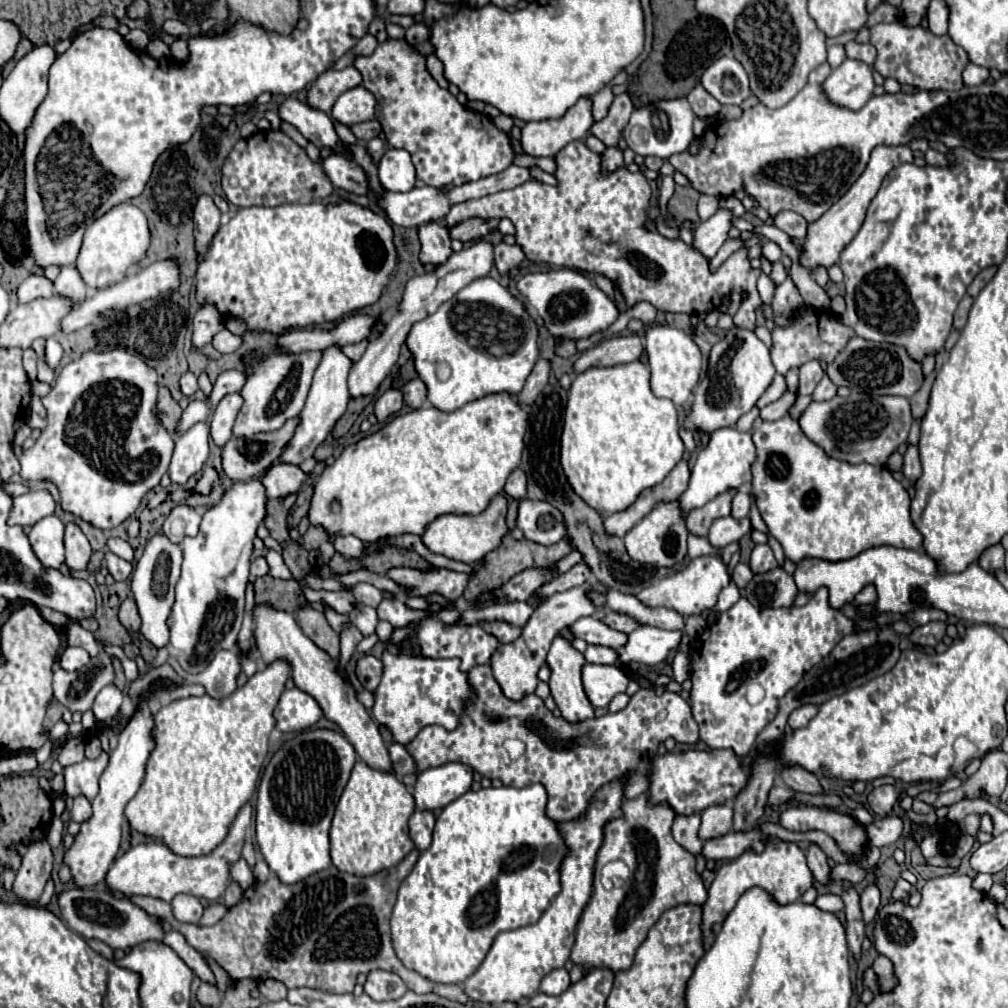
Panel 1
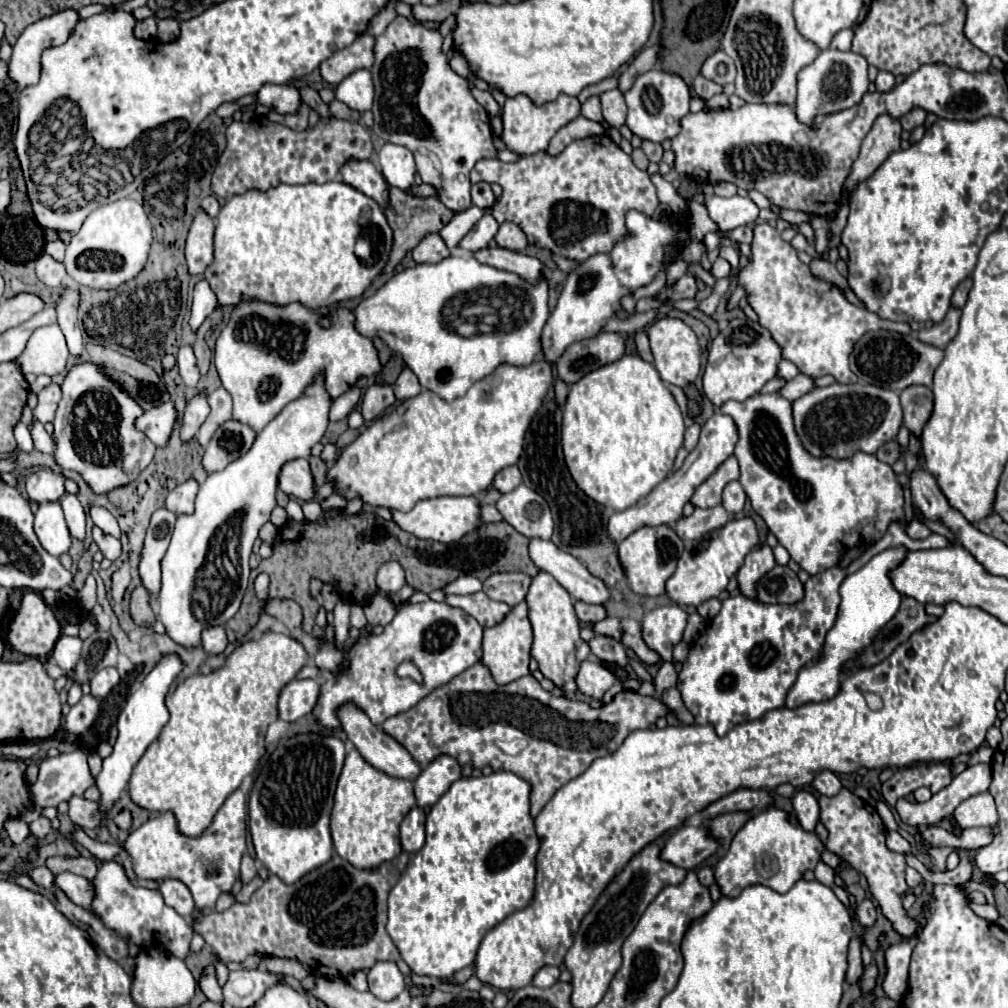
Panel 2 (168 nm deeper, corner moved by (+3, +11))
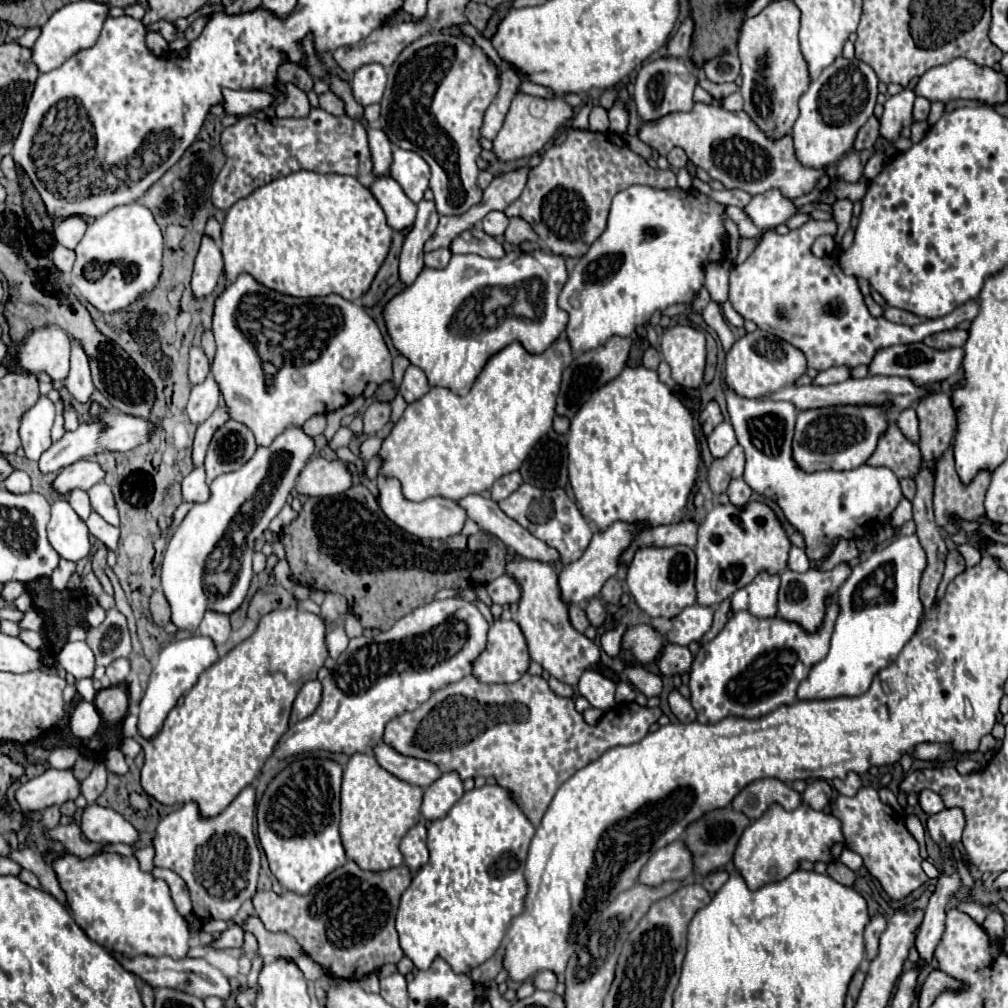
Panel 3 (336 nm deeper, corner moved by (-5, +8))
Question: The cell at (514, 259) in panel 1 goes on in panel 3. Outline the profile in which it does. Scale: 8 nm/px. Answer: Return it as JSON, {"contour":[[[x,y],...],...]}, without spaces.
{"contour":[[[510,218],[510,224],[508,224],[504,236],[506,236],[506,242],[510,242],[510,244],[514,244],[514,246],[520,244],[520,242],[524,242],[524,240],[538,242],[536,232],[534,232],[532,226],[530,226],[526,220],[522,220],[522,218]]]}

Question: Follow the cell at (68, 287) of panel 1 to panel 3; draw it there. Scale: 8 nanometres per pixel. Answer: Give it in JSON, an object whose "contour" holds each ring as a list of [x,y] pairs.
{"contour":[[[72,340],[72,356],[70,356],[70,374],[66,378],[66,388],[72,394],[72,398],[76,402],[90,402],[92,394],[94,394],[94,384],[90,378],[90,368],[88,368],[88,356],[84,354],[84,350],[80,348],[80,344],[76,344],[76,340]]]}

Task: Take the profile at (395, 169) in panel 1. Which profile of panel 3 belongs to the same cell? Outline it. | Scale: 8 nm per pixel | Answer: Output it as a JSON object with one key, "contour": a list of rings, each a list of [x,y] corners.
{"contour":[[[394,148],[392,178],[402,186],[412,202],[420,202],[424,198],[424,190],[428,188],[430,168],[426,160],[416,152]]]}

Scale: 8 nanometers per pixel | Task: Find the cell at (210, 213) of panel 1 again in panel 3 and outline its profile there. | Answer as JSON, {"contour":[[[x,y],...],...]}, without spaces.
{"contour":[[[204,236],[200,252],[196,256],[194,272],[192,272],[192,294],[194,294],[194,298],[200,300],[200,298],[210,296],[214,292],[222,272],[224,272],[224,260],[222,260],[220,248],[210,236]]]}

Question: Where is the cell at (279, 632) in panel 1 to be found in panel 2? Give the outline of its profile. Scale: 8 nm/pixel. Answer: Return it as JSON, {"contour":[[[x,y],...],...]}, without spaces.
{"contour":[[[344,703],[336,709],[336,715],[340,719],[340,725],[342,729],[346,731],[348,739],[354,743],[354,747],[360,751],[360,755],[370,763],[374,765],[376,769],[392,775],[392,777],[402,777],[402,779],[408,779],[408,781],[414,781],[420,773],[420,765],[416,765],[416,761],[412,761],[412,757],[408,757],[408,751],[396,743],[388,733],[384,733],[382,729],[378,729],[370,719],[368,715],[354,703]]]}

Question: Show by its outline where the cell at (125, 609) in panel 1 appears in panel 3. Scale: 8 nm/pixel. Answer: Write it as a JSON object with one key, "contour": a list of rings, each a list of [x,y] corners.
{"contour":[[[156,590],[152,594],[150,610],[152,610],[152,620],[158,626],[166,626],[170,622],[170,604],[168,604],[168,600],[166,600],[166,596],[164,596],[162,590]]]}

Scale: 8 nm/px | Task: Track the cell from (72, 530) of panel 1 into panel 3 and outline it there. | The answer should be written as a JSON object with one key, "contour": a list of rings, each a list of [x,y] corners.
{"contour":[[[76,488],[76,490],[72,490],[68,496],[70,496],[70,498],[68,498],[70,506],[76,510],[76,514],[78,514],[82,520],[86,520],[88,514],[92,512],[92,506],[90,506],[90,500],[88,500],[88,494],[86,494],[84,490]]]}

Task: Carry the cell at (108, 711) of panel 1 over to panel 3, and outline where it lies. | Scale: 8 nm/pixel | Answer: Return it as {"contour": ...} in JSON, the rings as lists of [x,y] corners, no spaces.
{"contour":[[[116,658],[116,660],[106,668],[106,676],[110,678],[112,686],[122,684],[128,674],[130,674],[130,662],[128,662],[128,658]]]}

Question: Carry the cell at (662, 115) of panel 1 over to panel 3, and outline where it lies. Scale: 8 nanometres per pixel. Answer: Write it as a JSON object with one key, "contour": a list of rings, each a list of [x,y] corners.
{"contour":[[[660,56],[660,58],[646,62],[638,70],[636,84],[634,84],[634,104],[640,114],[640,120],[656,120],[660,116],[666,116],[668,112],[690,110],[694,104],[692,100],[694,86],[696,86],[696,76],[678,58]]]}

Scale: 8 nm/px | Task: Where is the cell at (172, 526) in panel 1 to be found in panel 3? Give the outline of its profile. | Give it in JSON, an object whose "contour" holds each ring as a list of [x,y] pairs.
{"contour":[[[194,468],[182,482],[182,492],[186,502],[204,502],[210,496],[210,488],[206,482],[204,468]]]}

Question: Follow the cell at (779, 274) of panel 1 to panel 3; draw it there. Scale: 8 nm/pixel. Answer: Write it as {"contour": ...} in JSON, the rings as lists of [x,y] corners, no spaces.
{"contour":[[[808,220],[802,228],[790,230],[786,236],[768,230],[746,262],[730,270],[728,300],[734,310],[744,320],[752,320],[760,330],[772,330],[778,338],[800,348],[806,354],[810,368],[828,370],[840,364],[852,368],[870,364],[880,348],[922,342],[926,336],[952,330],[960,322],[972,322],[976,318],[978,304],[974,300],[942,318],[924,320],[918,326],[902,326],[886,318],[874,318],[866,308],[856,276],[844,274],[836,256],[828,254],[818,258],[812,254],[816,238],[822,235],[834,237],[836,233],[834,220]]]}

